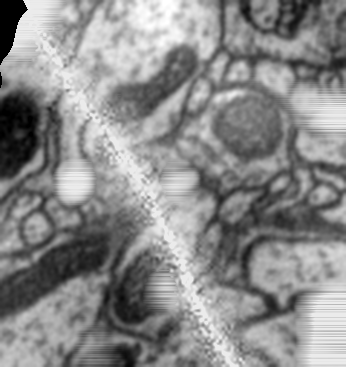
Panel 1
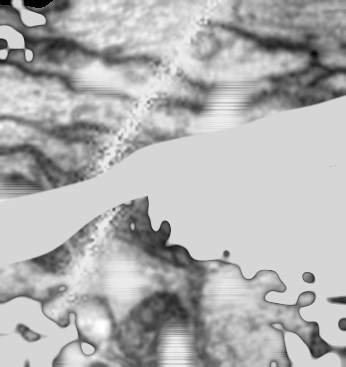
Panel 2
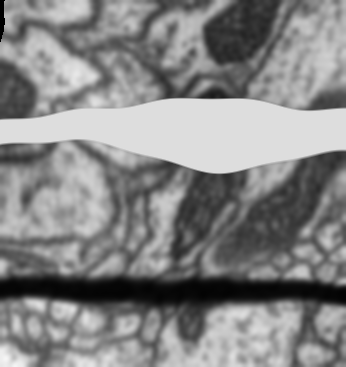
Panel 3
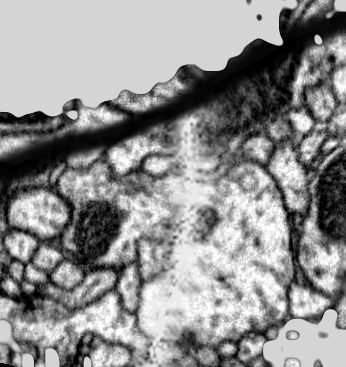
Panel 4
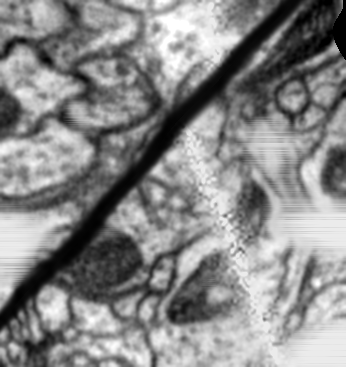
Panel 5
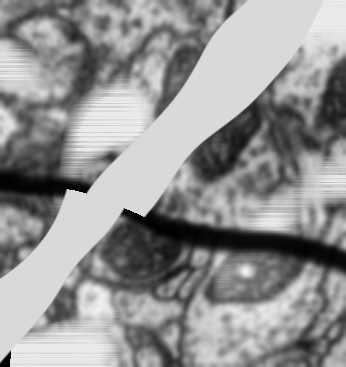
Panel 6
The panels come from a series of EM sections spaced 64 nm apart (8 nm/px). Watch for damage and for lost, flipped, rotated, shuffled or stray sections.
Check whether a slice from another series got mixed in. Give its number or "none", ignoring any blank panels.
2

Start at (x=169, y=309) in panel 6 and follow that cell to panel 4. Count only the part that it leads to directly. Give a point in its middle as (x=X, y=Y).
(x=68, y=275)

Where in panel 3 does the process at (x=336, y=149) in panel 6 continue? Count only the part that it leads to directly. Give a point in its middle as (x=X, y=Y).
(x=330, y=236)

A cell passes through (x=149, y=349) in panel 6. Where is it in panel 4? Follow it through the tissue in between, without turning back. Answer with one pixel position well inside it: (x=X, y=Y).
(x=103, y=357)

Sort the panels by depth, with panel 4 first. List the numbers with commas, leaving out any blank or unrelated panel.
4, 3, 1, 5, 6

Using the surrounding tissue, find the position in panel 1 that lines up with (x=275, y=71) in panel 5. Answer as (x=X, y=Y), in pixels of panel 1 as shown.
(x=50, y=265)

